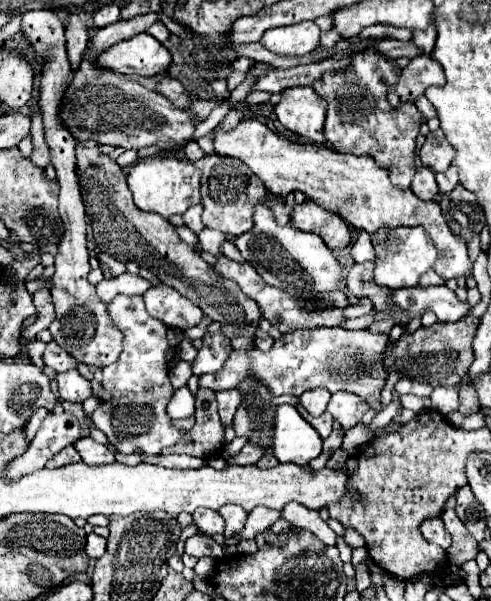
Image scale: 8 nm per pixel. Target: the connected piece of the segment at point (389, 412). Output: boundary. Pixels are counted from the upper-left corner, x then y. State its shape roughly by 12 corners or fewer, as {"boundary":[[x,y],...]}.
{"boundary":[[393,391],[390,404],[370,423],[370,430],[385,427],[396,416],[400,395]]}

